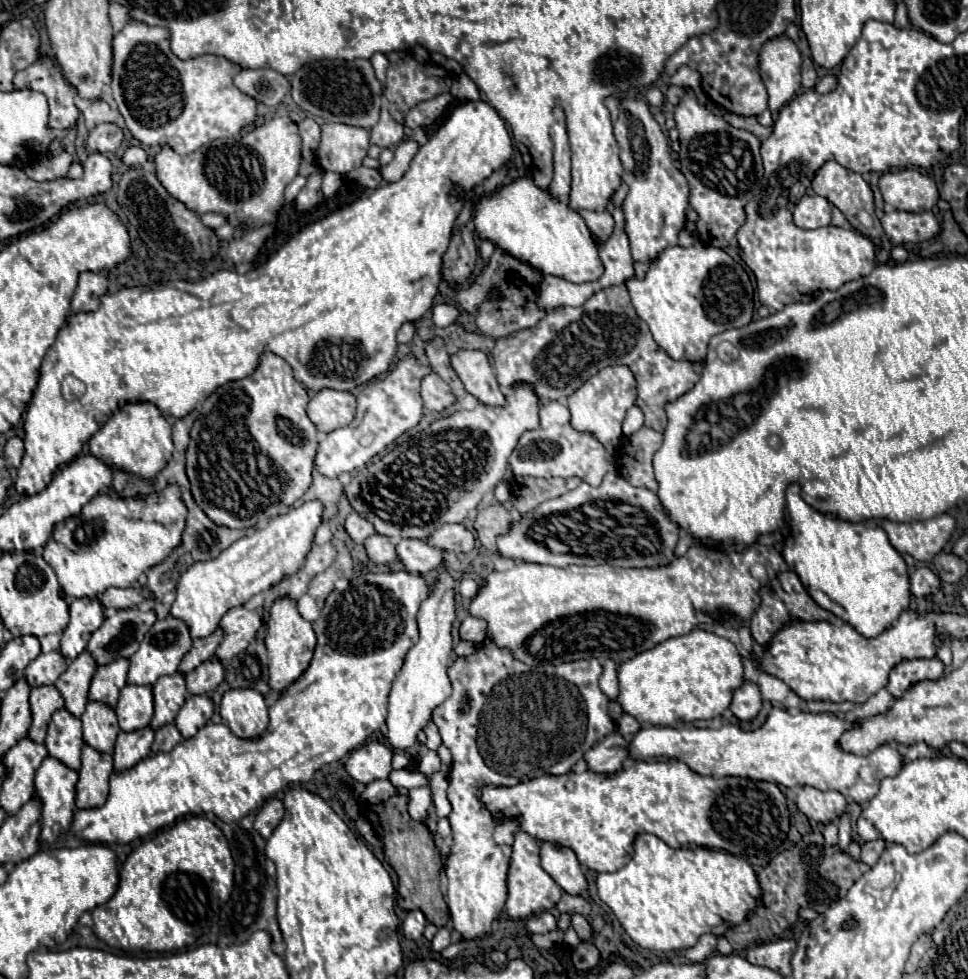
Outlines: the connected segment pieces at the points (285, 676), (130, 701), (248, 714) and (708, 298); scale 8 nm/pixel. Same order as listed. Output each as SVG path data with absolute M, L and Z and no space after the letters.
M281 599L273 603L271 615L267 621L265 645L269 655L269 687L279 697L285 693L285 687L289 687L289 683L295 683L305 673L315 649L315 633L311 629L311 623L299 615L291 599Z
M125 685L121 689L119 705L115 709L121 731L143 729L153 719L153 687L151 685Z
M231 689L221 701L223 723L241 739L259 739L269 727L263 695L255 689Z
M691 245L691 247L667 247L649 267L643 279L631 277L627 279L627 289L631 295L631 303L637 315L649 325L653 339L657 345L673 359L687 359L687 361L705 361L707 343L713 335L745 327L753 317L753 287L745 269L733 261L723 249L711 245Z

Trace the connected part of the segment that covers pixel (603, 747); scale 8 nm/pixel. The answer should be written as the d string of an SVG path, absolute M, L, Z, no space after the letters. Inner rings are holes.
M613 731L585 753L585 761L595 773L617 773L627 757L629 741L625 741L619 731Z

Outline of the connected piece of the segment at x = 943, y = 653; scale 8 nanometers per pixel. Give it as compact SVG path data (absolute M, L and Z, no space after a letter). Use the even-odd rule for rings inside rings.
M940 638L935 639L935 645L937 645L938 652L937 657L943 662L945 666L949 666L952 663L952 652Z

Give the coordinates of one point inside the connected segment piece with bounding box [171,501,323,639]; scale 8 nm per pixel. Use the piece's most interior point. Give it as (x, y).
(205, 592)

